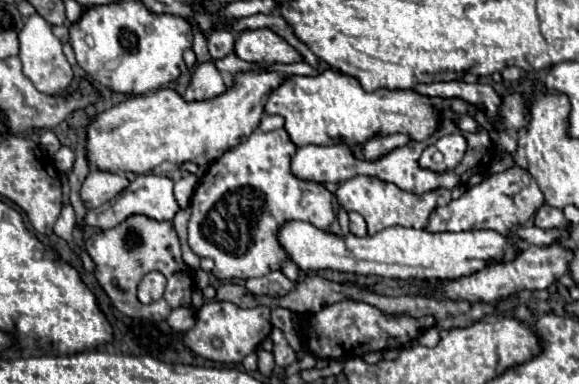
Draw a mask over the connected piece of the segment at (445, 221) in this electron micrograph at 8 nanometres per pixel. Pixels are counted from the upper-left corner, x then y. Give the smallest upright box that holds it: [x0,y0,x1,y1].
[429,166,543,232]

